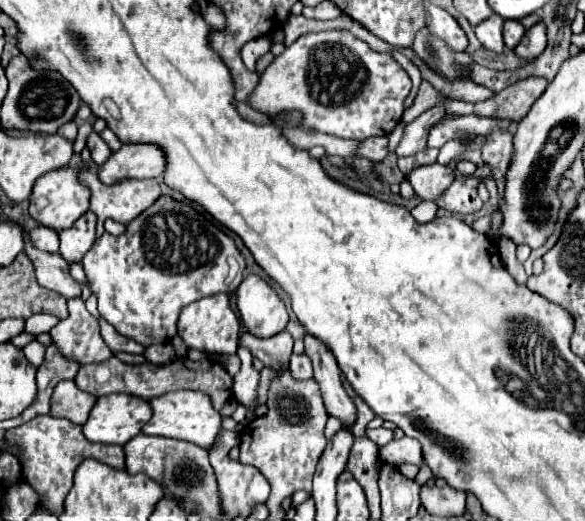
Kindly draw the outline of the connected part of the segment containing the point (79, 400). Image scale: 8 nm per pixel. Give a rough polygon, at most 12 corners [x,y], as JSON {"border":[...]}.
{"border":[[73,380],[53,390],[51,416],[85,424],[95,396]]}

